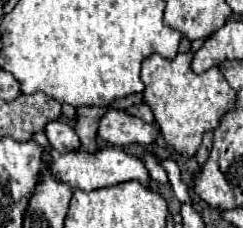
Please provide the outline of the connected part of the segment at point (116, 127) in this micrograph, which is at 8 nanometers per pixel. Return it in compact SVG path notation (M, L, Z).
M108 109L98 119L98 137L112 145L148 145L156 139L158 127L154 123L144 123L140 117L128 115L122 109Z

